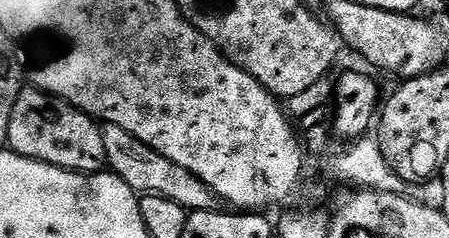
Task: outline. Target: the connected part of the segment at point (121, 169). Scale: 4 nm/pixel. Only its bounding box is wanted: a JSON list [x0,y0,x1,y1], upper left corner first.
[100,124,217,213]

